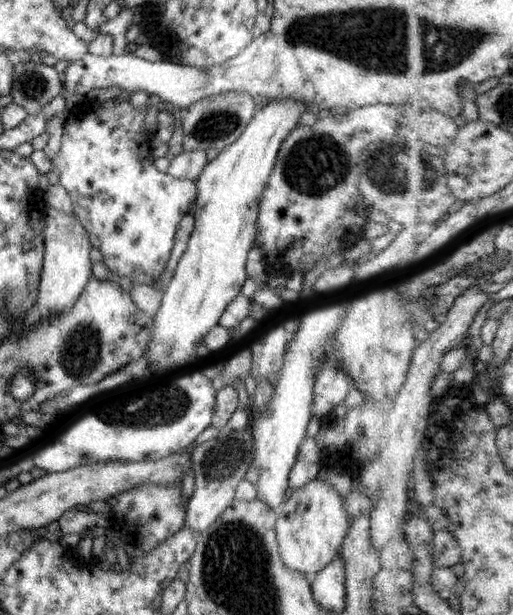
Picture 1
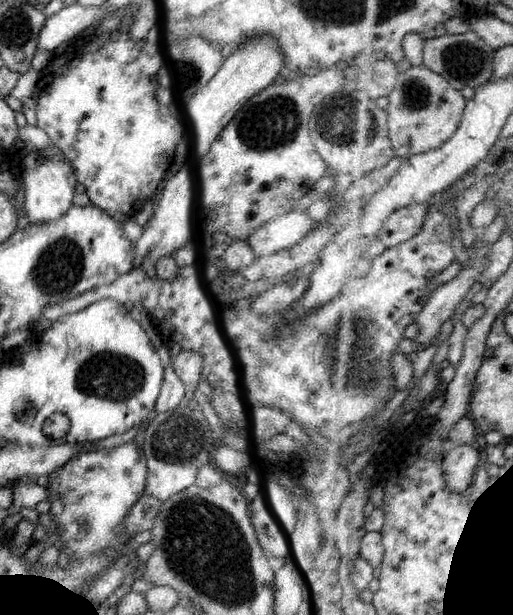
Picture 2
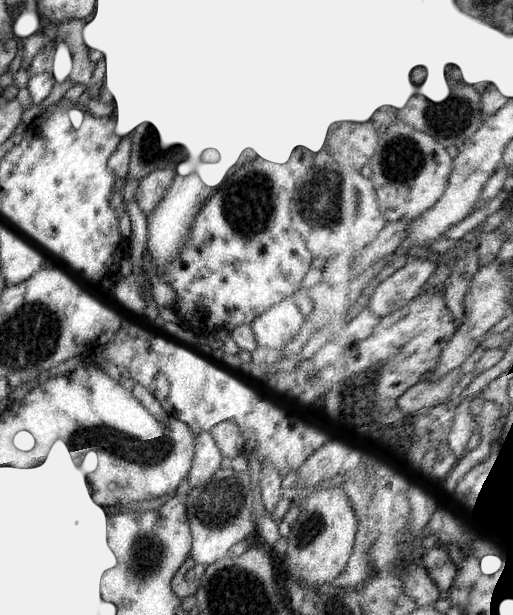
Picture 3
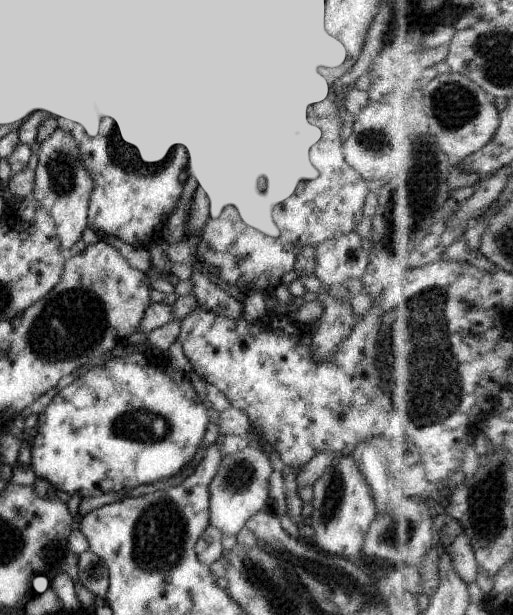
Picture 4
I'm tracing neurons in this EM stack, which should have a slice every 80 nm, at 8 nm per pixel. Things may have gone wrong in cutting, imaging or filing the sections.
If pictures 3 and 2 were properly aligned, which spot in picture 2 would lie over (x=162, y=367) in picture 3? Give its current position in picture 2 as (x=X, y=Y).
(x=167, y=300)

